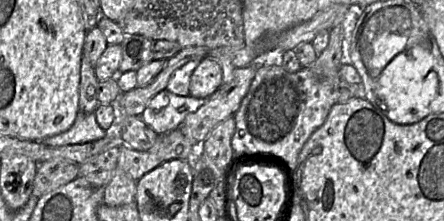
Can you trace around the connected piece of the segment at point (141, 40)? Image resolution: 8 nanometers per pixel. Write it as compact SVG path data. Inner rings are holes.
M139 34L125 35L121 42L122 61L118 73L128 70L137 71L154 60L153 47L155 41Z

